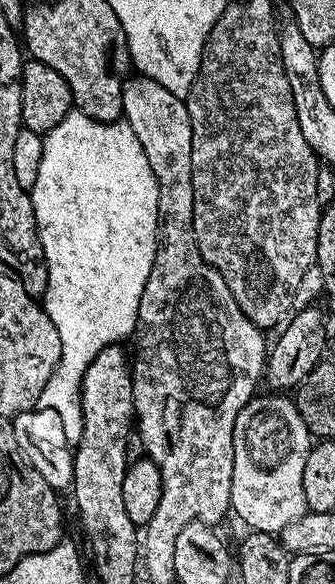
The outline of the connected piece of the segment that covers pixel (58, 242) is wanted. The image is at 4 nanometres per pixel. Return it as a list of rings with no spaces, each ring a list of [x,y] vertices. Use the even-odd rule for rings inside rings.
[[[72,108],[70,113],[57,123],[43,137],[43,154],[41,155],[41,167],[37,167],[37,179],[29,190],[37,231],[41,239],[41,247],[45,251],[49,279],[47,289],[44,291],[41,301],[45,306],[49,319],[53,319],[53,327],[57,327],[57,335],[61,339],[61,359],[45,387],[45,391],[39,396],[39,405],[44,409],[53,409],[58,406],[61,412],[61,424],[65,426],[65,439],[76,443],[82,437],[83,413],[80,405],[80,385],[86,369],[93,359],[103,348],[110,345],[118,345],[125,342],[126,337],[134,334],[139,323],[139,304],[141,295],[145,291],[145,283],[149,279],[149,271],[155,262],[155,252],[159,250],[159,188],[157,179],[149,167],[149,159],[145,159],[145,151],[137,135],[133,135],[133,127],[125,119],[118,121],[94,121],[92,117],[85,115],[80,109]]]

